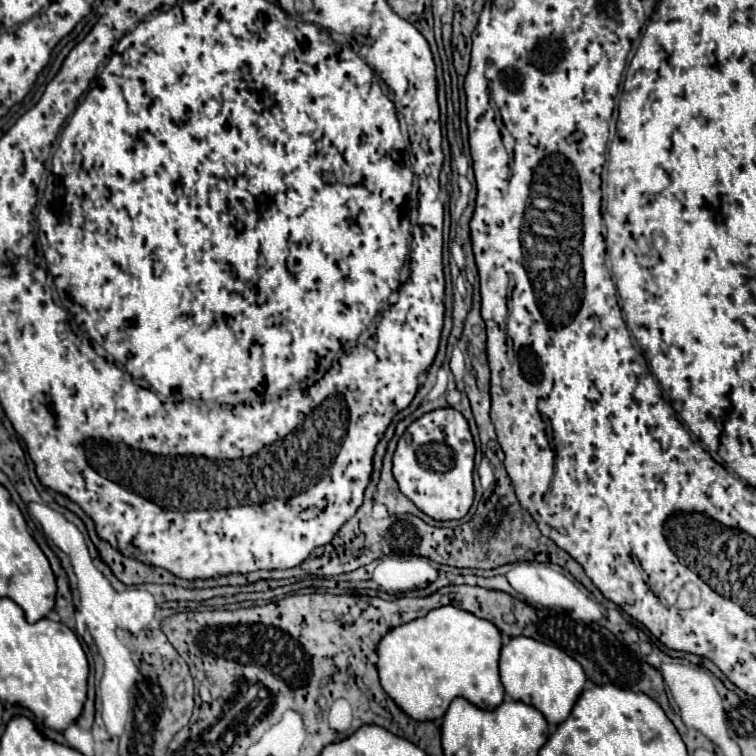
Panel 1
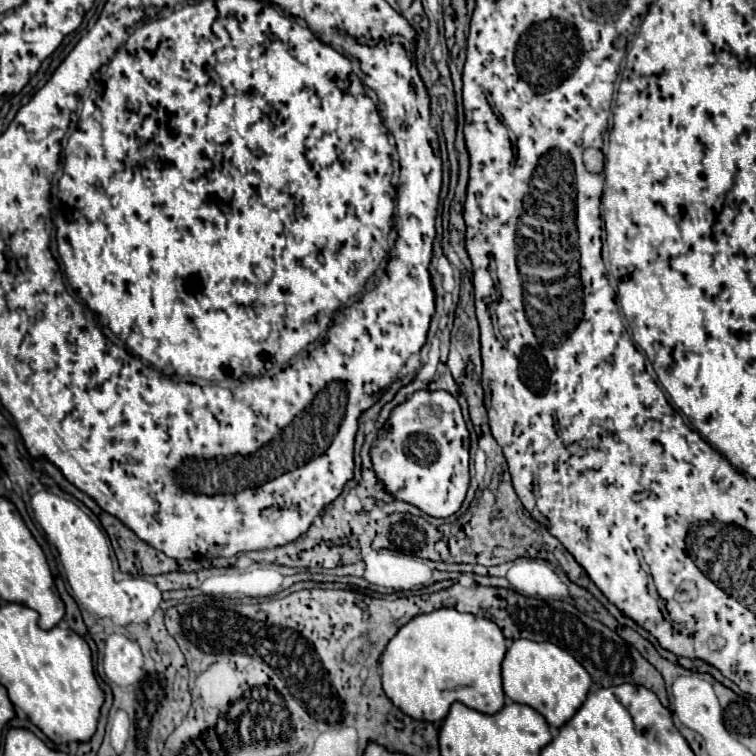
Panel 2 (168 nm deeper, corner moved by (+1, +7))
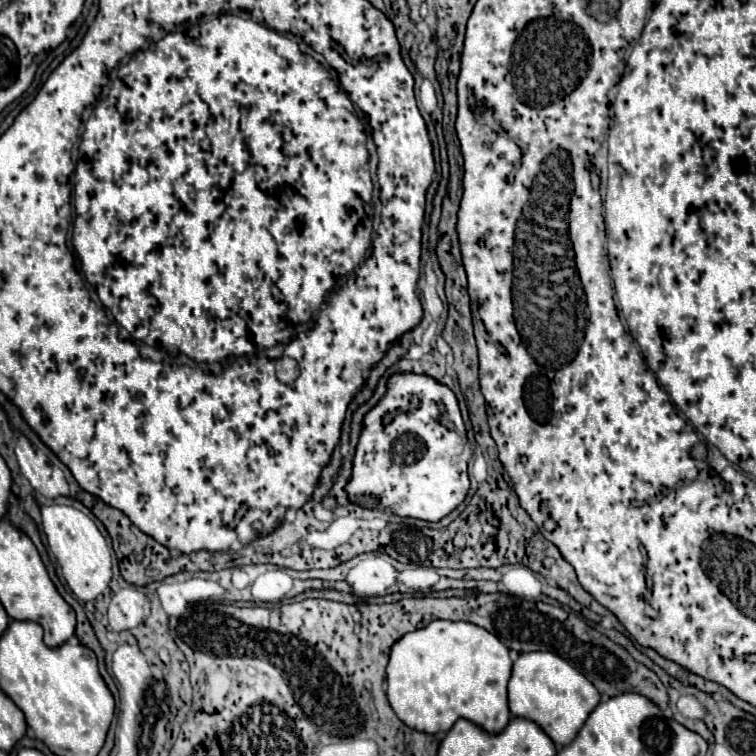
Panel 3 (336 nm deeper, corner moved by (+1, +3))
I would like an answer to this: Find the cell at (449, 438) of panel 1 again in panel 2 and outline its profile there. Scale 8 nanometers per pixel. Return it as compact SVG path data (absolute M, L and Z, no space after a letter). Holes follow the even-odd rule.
M418 390L392 410L390 420L378 432L378 448L372 448L372 464L378 478L396 500L414 504L434 518L456 514L470 483L470 434L458 400L444 390Z

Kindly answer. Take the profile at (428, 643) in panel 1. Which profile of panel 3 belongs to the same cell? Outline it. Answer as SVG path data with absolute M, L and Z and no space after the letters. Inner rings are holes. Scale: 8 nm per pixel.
M434 620L428 626L402 636L390 652L390 664L386 668L388 700L396 716L410 728L426 734L448 732L458 718L466 718L480 726L488 734L498 734L510 722L506 686L512 672L512 660L508 648L490 632L468 622Z

